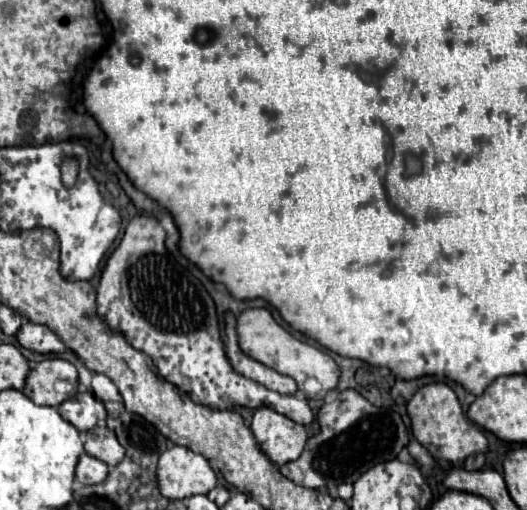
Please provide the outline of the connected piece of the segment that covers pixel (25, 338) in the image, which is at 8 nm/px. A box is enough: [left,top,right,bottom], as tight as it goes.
[17,322,65,354]

